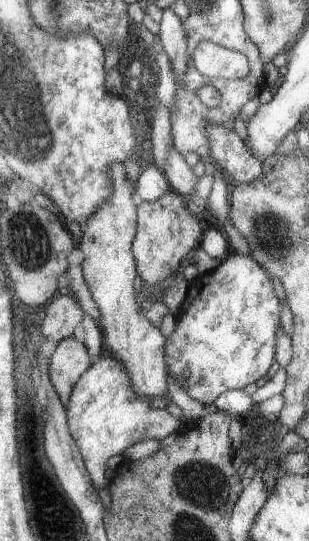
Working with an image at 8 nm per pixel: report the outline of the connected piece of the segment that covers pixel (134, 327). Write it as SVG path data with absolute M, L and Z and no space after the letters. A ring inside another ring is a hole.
M121 162L110 166L110 180L114 188L111 196L82 224L79 249L83 259L80 266L84 282L100 313L97 323L102 336L102 349L119 359L129 374L134 392L147 402L167 391L166 340L160 335L158 327L138 310L132 294L135 260L130 254L130 242L135 238L137 216L136 204L132 200L134 185L128 180Z

